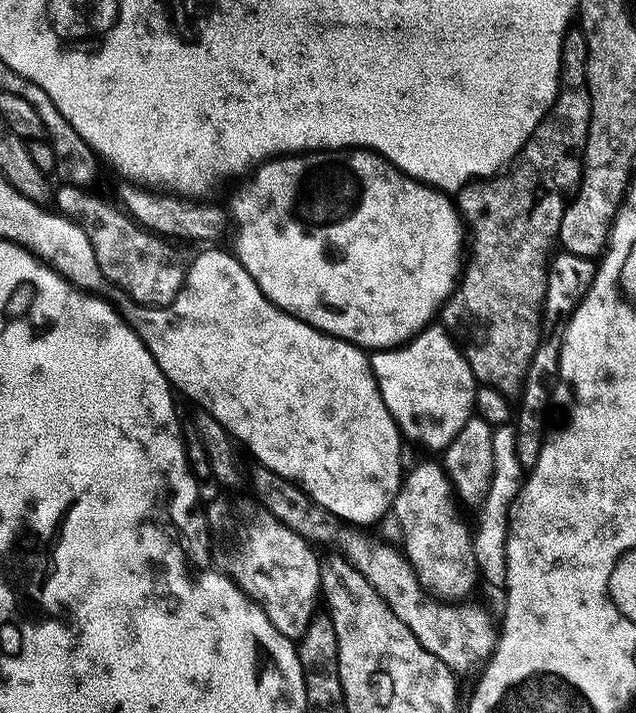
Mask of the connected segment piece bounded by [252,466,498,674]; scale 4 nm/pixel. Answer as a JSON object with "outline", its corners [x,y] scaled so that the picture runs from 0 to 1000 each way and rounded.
{"outline":[[[407,654],[398,655],[396,684],[399,700],[409,711],[417,712],[437,732],[456,738],[456,743],[469,748],[476,757],[492,764],[530,763],[530,770],[552,787],[569,806],[601,833],[604,843],[645,878],[645,889],[664,900],[682,923],[701,928],[701,934],[719,945],[728,945],[739,937],[759,933],[774,913],[780,909],[783,896],[783,881],[767,865],[761,853],[753,853],[744,844],[730,844],[720,849],[714,844],[687,842],[684,836],[675,836],[665,822],[657,816],[651,799],[645,794],[642,781],[624,767],[607,769],[601,763],[583,763],[571,752],[568,742],[560,738],[549,738],[530,729],[525,721],[514,718],[500,704],[487,701],[478,686],[470,679],[461,679],[458,673],[443,670],[426,662],[423,656]]]}

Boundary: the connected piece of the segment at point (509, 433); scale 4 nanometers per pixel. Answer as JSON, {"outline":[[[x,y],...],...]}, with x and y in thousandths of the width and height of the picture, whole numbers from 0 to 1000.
{"outline":[[[800,592],[775,600],[777,614],[777,665],[770,676],[767,697],[753,708],[755,731],[745,735],[742,770],[748,792],[755,801],[755,813],[774,825],[791,826],[797,820],[796,811],[796,760],[799,759],[799,728],[805,725],[805,705],[818,690],[818,680],[827,672],[827,659],[814,648],[811,630],[811,596]]]}

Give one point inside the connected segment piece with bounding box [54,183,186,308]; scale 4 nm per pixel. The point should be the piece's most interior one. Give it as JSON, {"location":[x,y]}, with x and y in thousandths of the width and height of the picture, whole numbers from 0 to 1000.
{"location":[222,369]}

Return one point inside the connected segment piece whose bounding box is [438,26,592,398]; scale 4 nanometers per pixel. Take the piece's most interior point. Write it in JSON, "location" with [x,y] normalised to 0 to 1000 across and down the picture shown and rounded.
{"location":[778,438]}

